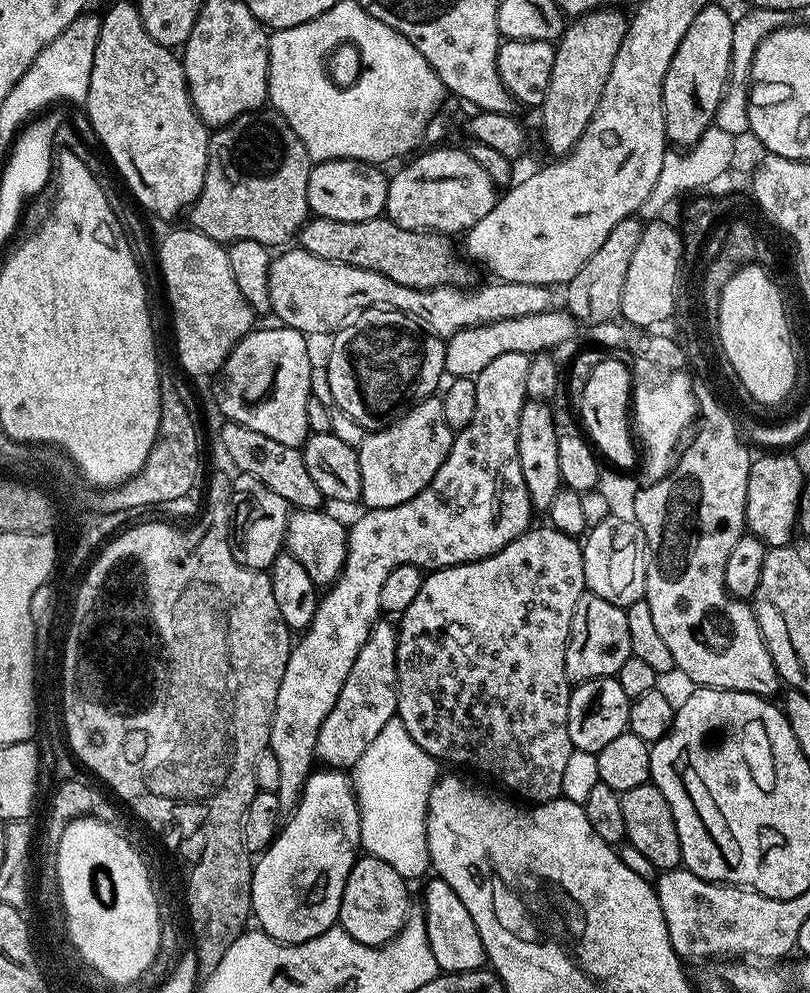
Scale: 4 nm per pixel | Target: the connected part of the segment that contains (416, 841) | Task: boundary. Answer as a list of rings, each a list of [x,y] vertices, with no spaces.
[[[393,718],[382,726],[378,738],[366,746],[366,754],[358,758],[358,762],[350,769],[352,789],[356,791],[356,804],[360,808],[360,847],[367,855],[386,862],[386,866],[394,866],[405,881],[413,882],[425,871],[429,871],[428,847],[424,833],[424,817],[426,801],[430,790],[442,775],[441,765],[429,752],[422,750],[410,738],[410,730],[398,718]]]

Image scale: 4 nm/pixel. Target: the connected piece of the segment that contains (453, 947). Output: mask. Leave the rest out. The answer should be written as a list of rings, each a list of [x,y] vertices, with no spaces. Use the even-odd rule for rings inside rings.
[[[432,878],[424,888],[424,925],[426,938],[430,942],[430,950],[434,954],[434,962],[441,973],[445,972],[478,972],[485,967],[486,957],[482,938],[478,930],[468,919],[466,906],[462,906],[462,898],[450,890],[446,881]]]

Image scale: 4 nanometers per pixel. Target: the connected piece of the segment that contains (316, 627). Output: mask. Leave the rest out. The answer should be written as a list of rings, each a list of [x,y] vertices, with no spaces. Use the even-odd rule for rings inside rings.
[[[502,354],[494,358],[486,370],[474,377],[478,390],[474,418],[470,418],[470,426],[459,429],[453,435],[450,454],[446,462],[438,466],[438,474],[434,474],[429,484],[417,496],[410,498],[410,502],[402,502],[402,506],[361,511],[361,516],[350,524],[344,568],[338,579],[325,591],[328,593],[324,592],[319,597],[317,612],[308,628],[303,630],[299,637],[301,640],[293,643],[286,670],[282,674],[282,686],[278,686],[278,698],[274,702],[268,748],[276,760],[278,790],[275,793],[281,809],[296,807],[300,792],[314,771],[318,730],[322,722],[326,722],[326,714],[334,710],[334,702],[338,702],[338,694],[342,694],[342,682],[346,682],[346,674],[350,674],[350,666],[354,666],[354,658],[358,658],[362,642],[366,642],[381,615],[382,582],[386,582],[390,570],[407,564],[421,570],[469,564],[502,550],[514,542],[514,538],[528,531],[533,523],[534,509],[522,478],[522,466],[518,462],[518,418],[528,399],[526,377],[529,375],[530,358],[526,354]]]

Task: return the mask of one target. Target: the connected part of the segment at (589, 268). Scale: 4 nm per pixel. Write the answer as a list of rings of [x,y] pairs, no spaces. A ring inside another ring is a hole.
[[[635,215],[627,216],[614,230],[610,230],[606,242],[586,258],[586,266],[574,274],[574,278],[566,286],[568,292],[567,311],[581,325],[593,326],[615,321],[622,302],[622,286],[626,286],[626,270],[630,266],[630,257],[638,247],[638,238],[642,238],[644,224]]]

